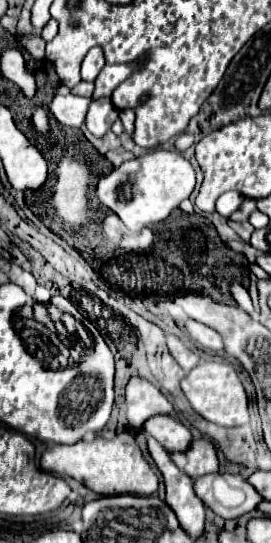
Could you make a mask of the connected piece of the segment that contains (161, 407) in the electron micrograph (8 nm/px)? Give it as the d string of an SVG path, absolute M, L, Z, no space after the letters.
M131 377L127 387L127 419L131 427L139 429L147 421L147 417L155 413L173 413L173 405L169 399L147 379Z

